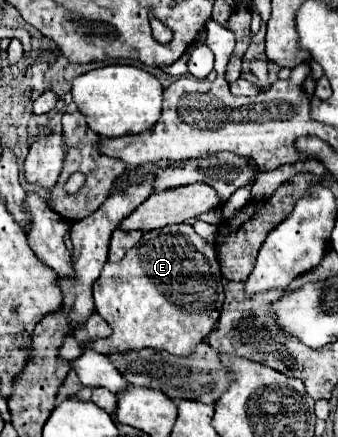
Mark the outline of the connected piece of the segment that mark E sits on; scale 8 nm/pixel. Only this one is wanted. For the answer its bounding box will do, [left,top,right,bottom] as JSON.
[58,223,224,361]

